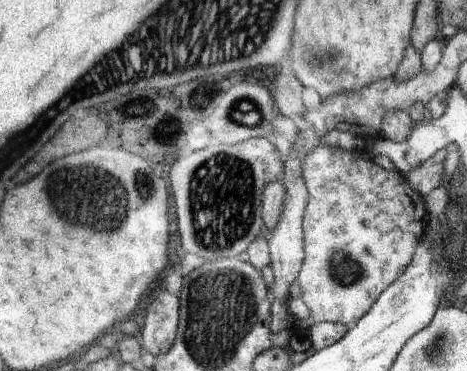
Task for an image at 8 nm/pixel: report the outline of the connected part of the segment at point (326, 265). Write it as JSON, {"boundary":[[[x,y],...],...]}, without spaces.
{"boundary":[[[328,145],[313,147],[313,151],[309,151],[309,155],[305,157],[304,179],[308,184],[309,192],[308,206],[306,207],[304,215],[306,256],[303,269],[301,269],[296,283],[303,291],[304,296],[302,300],[308,307],[309,316],[305,319],[295,319],[292,330],[294,333],[307,337],[311,325],[315,325],[315,323],[335,322],[346,325],[348,329],[351,329],[363,315],[368,313],[377,297],[381,295],[381,291],[387,289],[387,287],[395,281],[395,278],[403,273],[403,269],[407,267],[409,260],[413,257],[413,251],[415,251],[419,239],[421,239],[421,236],[425,232],[427,213],[423,205],[422,196],[420,196],[417,191],[413,191],[399,173],[395,170],[385,171],[383,167],[379,167],[379,165],[375,164],[371,159],[363,157],[361,153],[353,153],[353,151],[345,151],[344,149],[337,149],[337,147],[329,147]]]}

